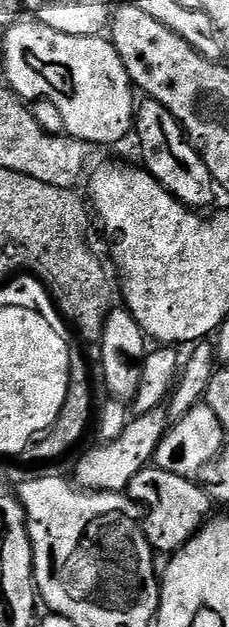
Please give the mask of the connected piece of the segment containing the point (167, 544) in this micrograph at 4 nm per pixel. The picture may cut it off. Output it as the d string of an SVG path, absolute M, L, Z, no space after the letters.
M157 467L141 469L130 483L128 496L139 510L146 509L146 538L150 548L159 554L177 553L183 545L192 540L212 513L212 498L197 480L181 477Z

